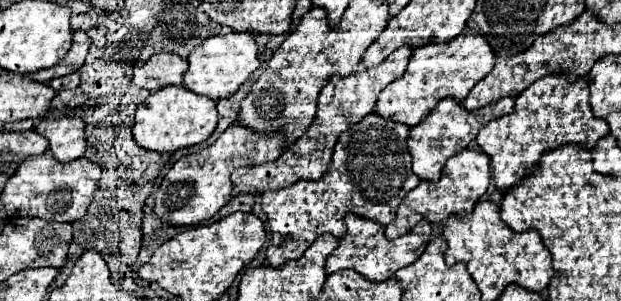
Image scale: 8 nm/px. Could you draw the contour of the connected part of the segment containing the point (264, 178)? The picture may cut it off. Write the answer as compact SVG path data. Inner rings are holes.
M404 44L398 50L394 50L382 64L378 64L374 68L352 72L348 76L338 76L338 74L330 76L326 86L320 92L318 110L316 110L316 116L314 116L314 122L310 124L310 128L296 142L286 146L284 152L274 162L236 168L232 174L234 190L254 194L254 192L266 192L266 190L290 186L300 178L318 180L330 164L332 148L334 148L338 136L374 110L378 94L384 90L384 86L388 86L390 82L394 82L396 78L400 78L404 74L404 70L410 62L410 56L412 56L412 48Z

